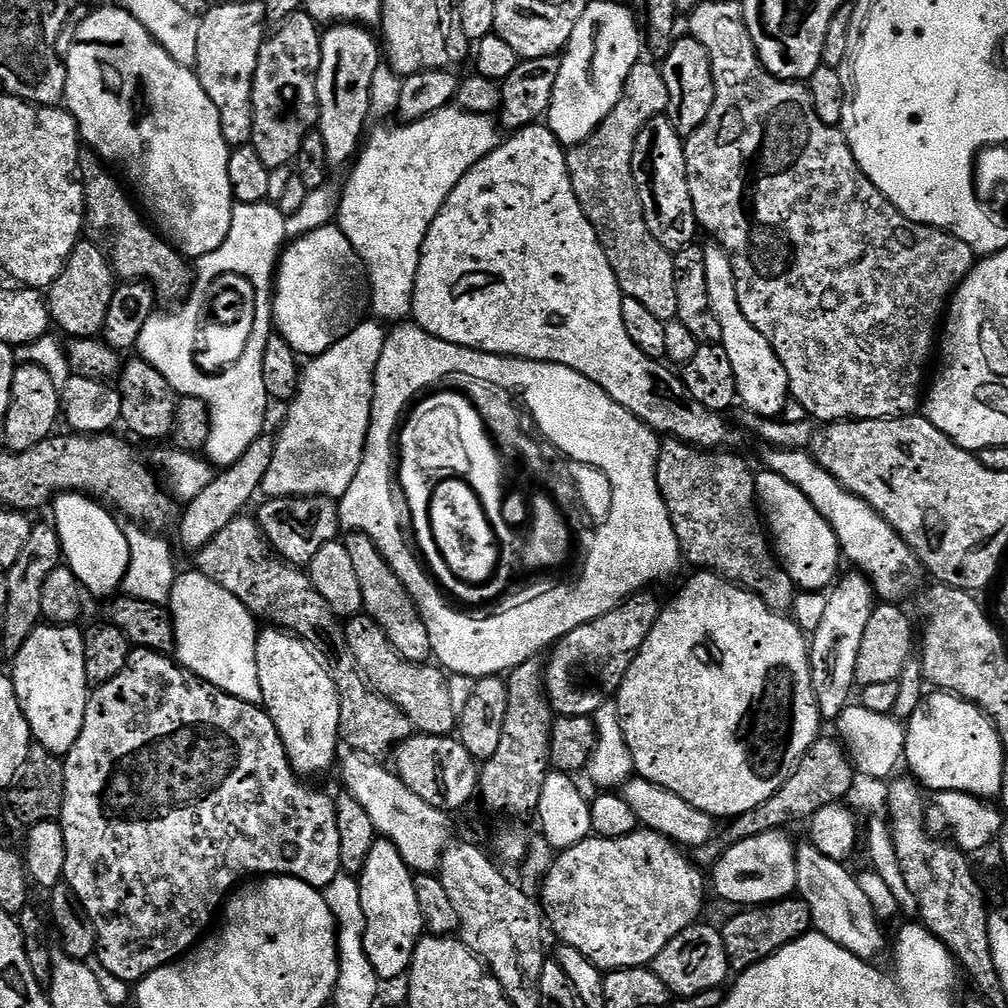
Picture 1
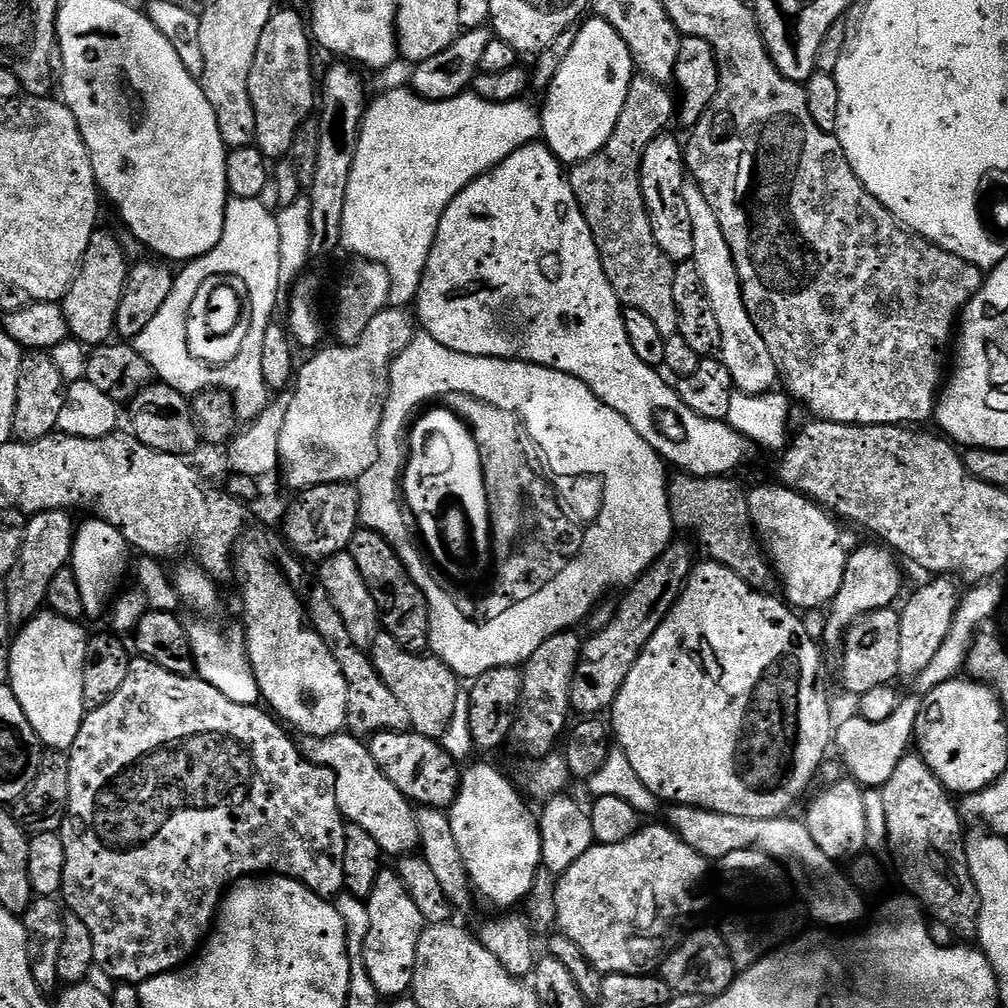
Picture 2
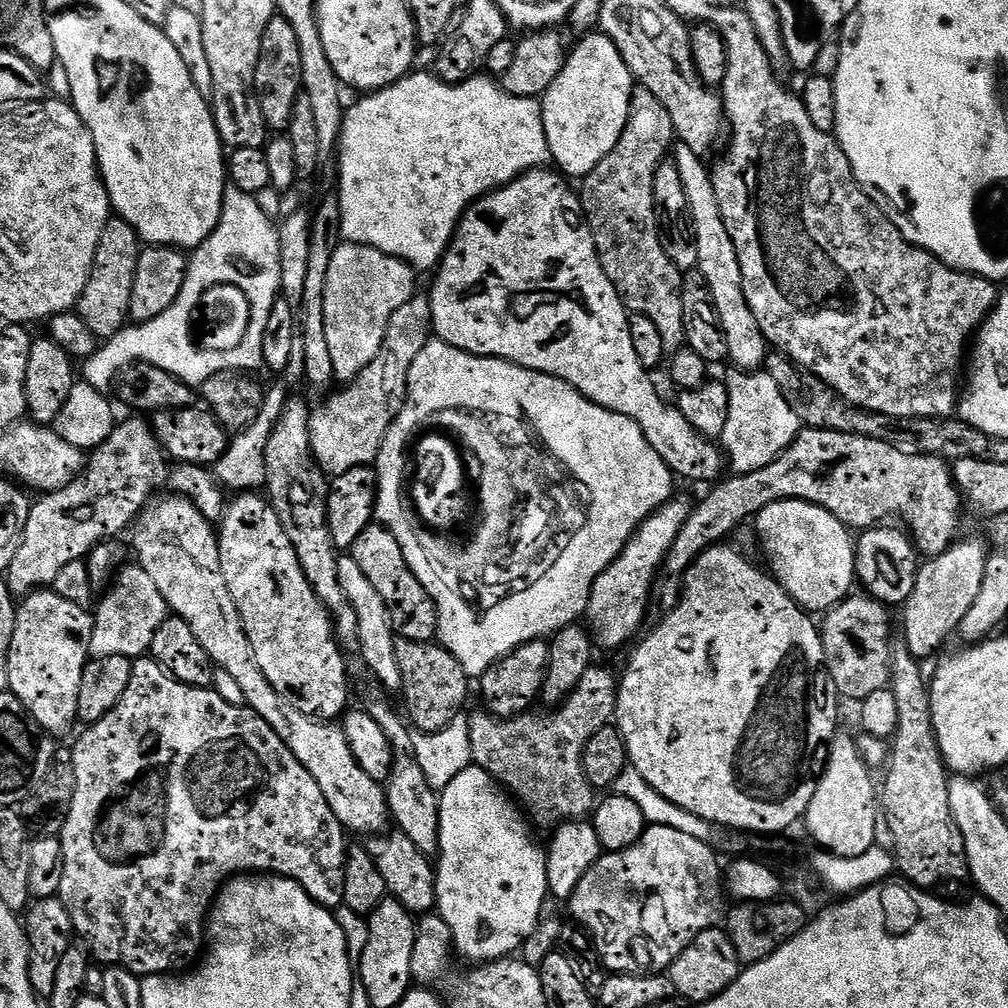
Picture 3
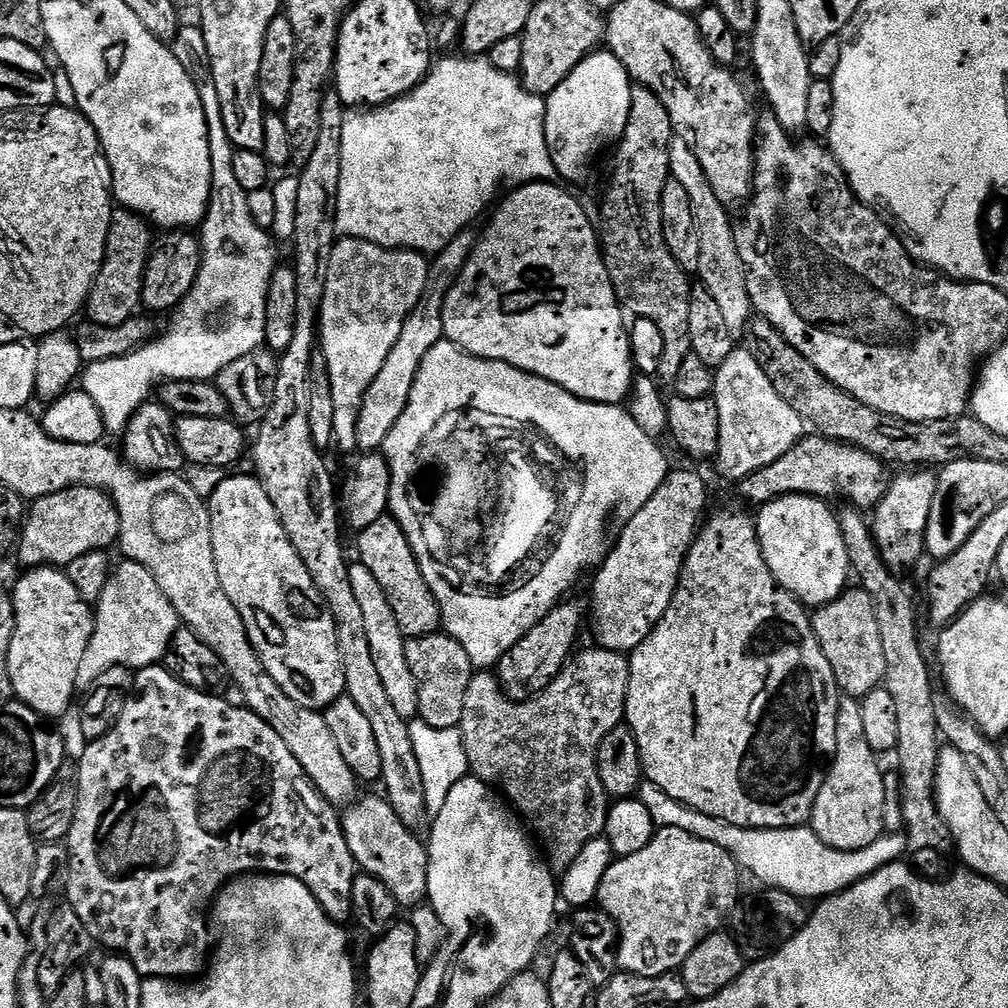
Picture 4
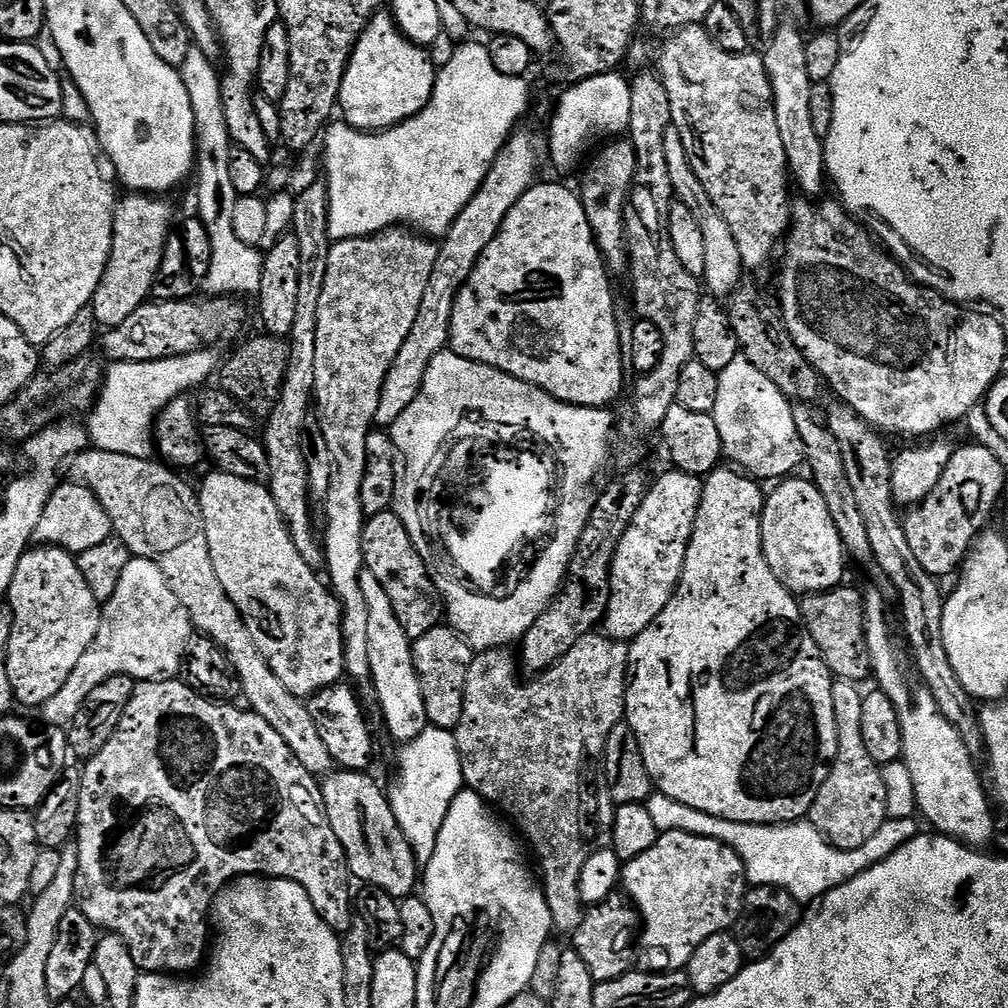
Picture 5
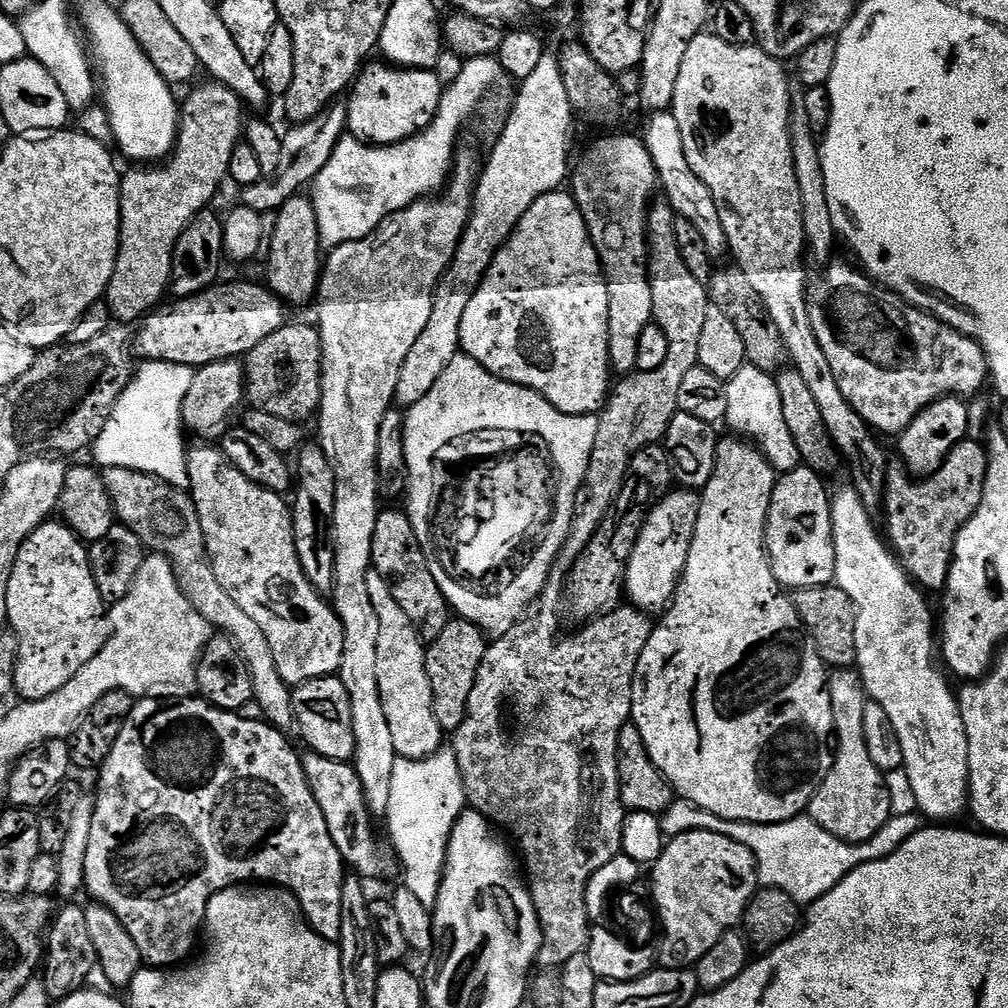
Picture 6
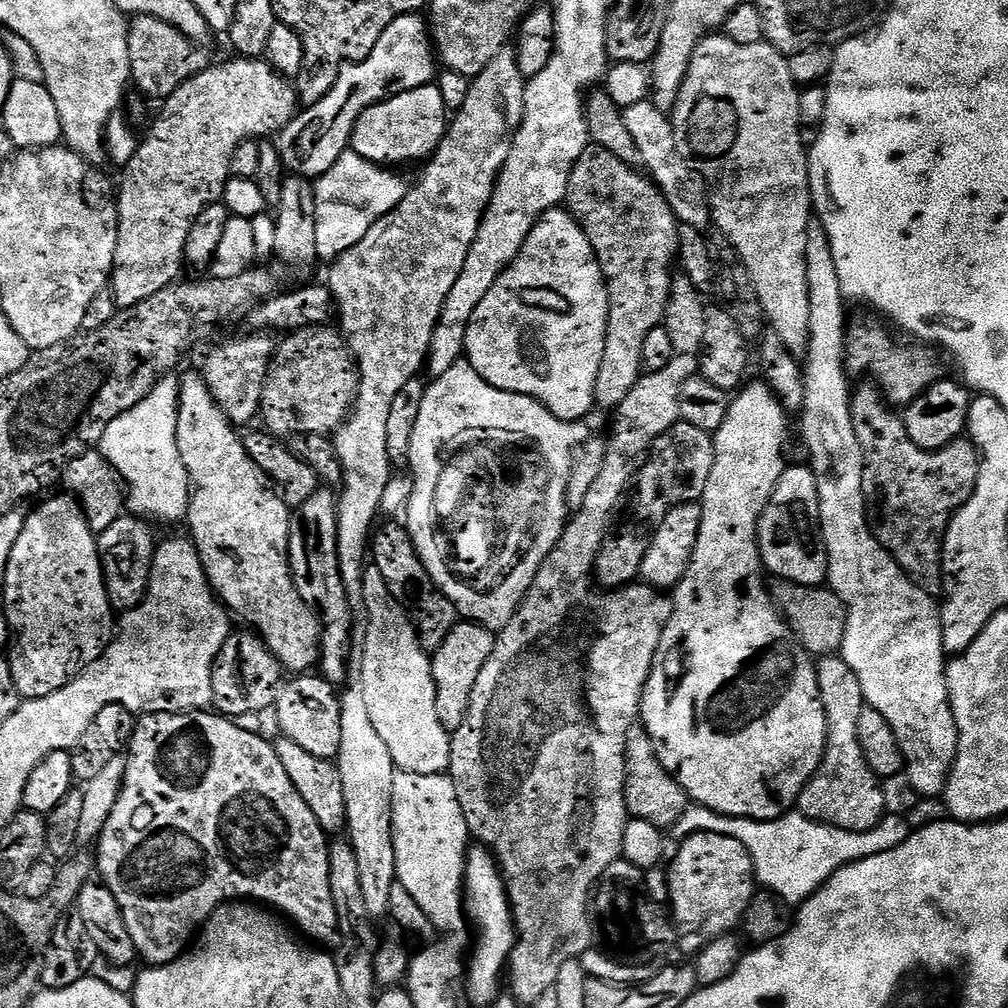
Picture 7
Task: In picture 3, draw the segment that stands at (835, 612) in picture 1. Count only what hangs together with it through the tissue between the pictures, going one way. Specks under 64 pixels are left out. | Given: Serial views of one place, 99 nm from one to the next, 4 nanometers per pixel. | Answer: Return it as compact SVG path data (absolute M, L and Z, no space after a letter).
M877 526L859 533L855 541L856 577L859 587L869 596L889 606L903 605L909 592L914 590L915 578L919 574L921 561L915 544L903 527Z

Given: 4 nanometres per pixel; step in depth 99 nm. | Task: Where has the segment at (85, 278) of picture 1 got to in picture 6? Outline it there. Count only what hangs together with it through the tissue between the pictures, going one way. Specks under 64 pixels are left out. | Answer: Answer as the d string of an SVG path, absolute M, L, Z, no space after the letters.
M207 82L208 84L200 84L188 97L183 97L182 103L179 105L180 110L180 126L176 130L176 146L172 149L171 156L167 160L157 163L155 166L136 166L133 172L125 171L120 182L120 249L118 250L118 258L114 266L114 274L108 283L108 291L106 293L106 303L113 321L119 322L124 326L132 326L140 322L153 311L161 303L160 300L169 291L168 279L172 273L172 255L174 254L174 246L178 242L178 238L182 234L182 230L186 230L186 226L198 213L205 211L209 207L208 204L216 196L216 191L220 188L220 183L228 180L228 167L230 166L230 154L234 154L237 144L241 143L244 125L246 123L245 105L238 99L232 91L226 86L215 82Z

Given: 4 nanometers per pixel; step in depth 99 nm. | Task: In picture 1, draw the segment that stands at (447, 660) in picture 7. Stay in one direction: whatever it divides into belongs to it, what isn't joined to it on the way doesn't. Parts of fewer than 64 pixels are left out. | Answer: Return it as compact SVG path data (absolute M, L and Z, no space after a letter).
M367 614L353 616L343 625L342 640L348 643L347 651L360 675L368 681L368 687L373 688L378 695L386 697L390 702L394 702L394 706L398 706L398 710L402 710L402 714L406 714L406 718L410 718L413 729L417 733L426 736L451 736L457 731L458 706L450 694L450 685L445 669L432 662L415 664L402 658L396 653L394 646L390 646L390 638L386 638L382 626L378 626L378 622L374 622Z

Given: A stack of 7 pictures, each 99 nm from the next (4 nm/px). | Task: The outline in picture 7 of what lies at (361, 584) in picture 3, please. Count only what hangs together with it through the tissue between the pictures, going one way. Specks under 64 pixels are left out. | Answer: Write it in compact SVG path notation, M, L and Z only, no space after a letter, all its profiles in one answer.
M374 566L364 573L364 607L366 633L359 683L366 694L370 722L386 742L399 771L435 776L447 773L452 737L438 722L432 661L420 644L412 617L390 594L386 578Z

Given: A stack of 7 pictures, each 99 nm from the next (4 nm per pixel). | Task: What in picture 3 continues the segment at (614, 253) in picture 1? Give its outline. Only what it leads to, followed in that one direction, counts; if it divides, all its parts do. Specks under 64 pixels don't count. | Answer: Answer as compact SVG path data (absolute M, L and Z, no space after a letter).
M639 86L632 89L632 101L630 102L630 110L628 111L628 121L622 130L622 138L618 138L618 146L614 146L614 150L610 150L610 154L606 154L606 158L602 158L602 162L598 162L598 166L594 166L594 170L590 170L590 174L583 177L581 188L578 188L580 197L580 205L584 207L584 215L588 217L588 225L592 231L592 237L596 243L596 253L600 255L602 262L602 270L610 278L610 282L618 290L620 301L624 303L629 313L645 316L654 322L654 326L658 326L658 331L662 337L662 346L665 353L671 354L685 347L684 343L684 307L682 306L682 290L684 289L684 278L682 269L674 266L674 262L670 262L670 254L666 254L666 250L660 241L660 226L656 223L656 203L654 202L654 174L658 170L658 166L669 155L670 149L674 144L674 133L672 131L672 123L670 122L670 114L666 110L666 106L662 106L662 102L658 102L658 98L654 98L654 94L650 94L650 90Z

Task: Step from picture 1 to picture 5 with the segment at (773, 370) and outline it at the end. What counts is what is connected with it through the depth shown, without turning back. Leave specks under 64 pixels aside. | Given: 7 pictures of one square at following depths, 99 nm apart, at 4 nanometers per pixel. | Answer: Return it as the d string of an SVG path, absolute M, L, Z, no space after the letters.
M674 127L669 128L666 134L666 166L670 170L670 182L675 199L690 206L690 214L694 214L694 218L698 218L698 226L702 226L702 238L706 249L703 287L717 298L727 298L741 287L743 280L740 279L746 275L742 254L738 254L738 242L734 242L730 226L720 216L719 210L712 205L712 199L706 194L702 182L698 182L698 174L694 174L688 161L686 146L682 146L682 134L678 134L678 130Z

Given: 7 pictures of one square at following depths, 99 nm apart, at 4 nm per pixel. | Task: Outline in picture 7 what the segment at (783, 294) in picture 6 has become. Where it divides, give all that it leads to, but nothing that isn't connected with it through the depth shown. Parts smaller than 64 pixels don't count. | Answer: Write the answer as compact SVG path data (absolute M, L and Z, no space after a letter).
M709 34L694 50L670 119L678 154L682 154L682 158L711 189L712 224L719 235L731 242L746 266L770 331L782 338L790 354L804 358L810 346L806 234L814 212L812 192L808 189L809 149L802 142L798 118L800 93L784 53L771 44L738 46L738 42L730 42L728 36Z

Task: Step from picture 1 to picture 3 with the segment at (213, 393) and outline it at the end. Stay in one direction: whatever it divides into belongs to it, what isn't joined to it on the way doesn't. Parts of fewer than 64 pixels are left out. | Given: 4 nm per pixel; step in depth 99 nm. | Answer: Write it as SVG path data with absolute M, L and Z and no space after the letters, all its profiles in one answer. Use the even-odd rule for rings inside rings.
M231 186L225 187L218 226L212 231L210 238L206 238L206 242L202 242L191 253L186 282L182 282L182 291L178 298L174 298L174 306L170 306L166 314L158 314L158 318L150 322L125 326L118 334L107 337L102 346L97 347L96 352L83 361L83 383L94 386L105 394L111 393L114 381L121 371L137 362L161 367L193 386L204 384L206 378L219 372L244 370L240 368L259 369L264 363L262 334L266 334L266 318L270 318L270 310L281 295L277 229L273 217L262 214L262 206L258 206L255 196ZM234 292L248 292L252 300L236 300ZM212 296L221 296L220 308L254 308L254 314L246 336L239 340L238 334L218 334L218 338L208 340L208 352L208 346L200 342L194 330L192 316L196 308L203 301L212 300ZM224 338L228 338L228 344L222 350Z

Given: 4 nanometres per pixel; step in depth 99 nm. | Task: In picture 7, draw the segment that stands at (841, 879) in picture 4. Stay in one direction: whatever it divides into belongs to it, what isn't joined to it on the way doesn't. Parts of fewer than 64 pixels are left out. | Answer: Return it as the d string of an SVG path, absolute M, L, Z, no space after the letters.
M689 806L678 818L678 822L670 829L673 841L685 840L696 832L713 832L723 836L733 836L752 855L752 866L756 879L767 891L776 893L785 904L799 906L808 897L812 896L824 883L831 878L839 868L845 868L847 864L853 864L855 860L865 860L879 852L885 852L891 848L897 848L910 834L909 821L902 816L885 815L876 827L869 832L847 832L841 828L832 828L829 824L817 824L816 821L801 816L799 811L793 810L787 816L779 816L776 820L746 820L738 816L723 816L709 808Z

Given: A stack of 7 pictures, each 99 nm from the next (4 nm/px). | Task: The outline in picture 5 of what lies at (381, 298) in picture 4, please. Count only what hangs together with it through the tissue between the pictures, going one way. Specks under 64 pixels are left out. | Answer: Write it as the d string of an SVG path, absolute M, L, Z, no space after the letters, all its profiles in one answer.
M397 226L388 228L384 232L378 232L374 236L354 236L350 240L338 240L333 243L330 250L330 263L326 266L326 282L322 286L322 298L318 305L318 354L314 354L314 412L320 417L322 434L326 434L326 443L330 445L330 454L334 454L334 478L330 482L328 496L322 502L324 516L328 521L322 524L322 543L324 545L324 562L326 565L327 583L331 591L340 602L342 634L344 635L344 671L347 679L353 685L367 685L372 679L370 670L370 606L366 606L366 597L362 594L361 572L365 571L364 555L362 554L362 530L364 529L364 503L362 502L362 482L366 474L366 438L374 430L376 415L378 414L378 404L382 398L382 390L398 354L402 350L402 344L406 338L410 338L410 330L414 330L414 322L418 318L418 310L422 306L422 298L426 298L426 286L430 286L430 276L434 274L434 266L438 262L440 254L440 244L433 242L423 234L417 234L411 227Z

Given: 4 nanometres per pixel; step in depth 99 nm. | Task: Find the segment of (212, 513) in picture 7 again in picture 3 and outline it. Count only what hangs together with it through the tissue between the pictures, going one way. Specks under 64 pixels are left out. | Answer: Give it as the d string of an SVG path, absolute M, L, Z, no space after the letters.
M252 490L237 495L237 500L227 505L223 519L219 521L222 578L226 578L226 590L230 590L230 598L234 598L238 606L238 614L250 638L250 646L254 646L258 666L262 674L266 674L270 686L287 696L292 705L307 716L332 722L349 707L348 672L344 669L346 656L336 643L336 629L332 618L310 586L298 562L298 554L294 554L294 546L282 530L278 514L263 495L258 495L260 494Z

